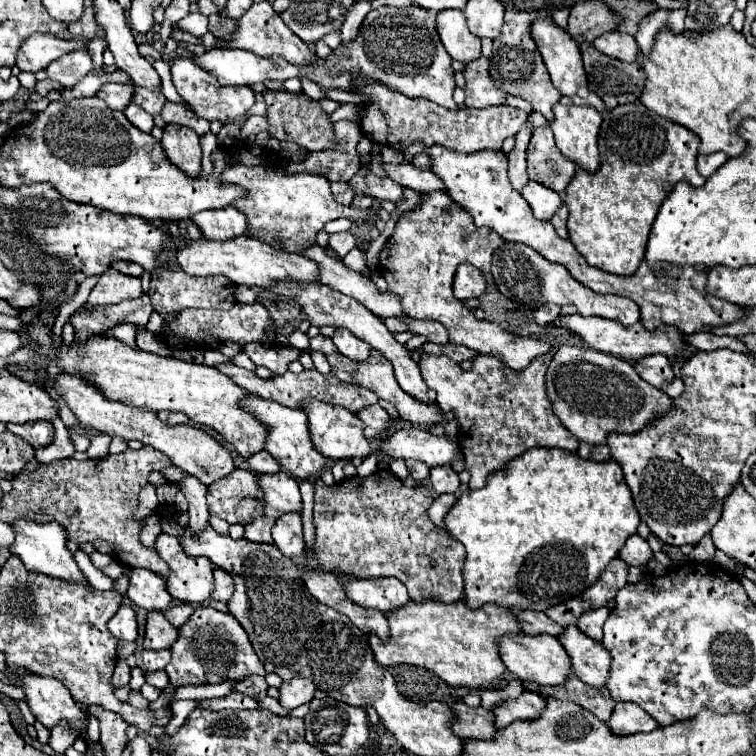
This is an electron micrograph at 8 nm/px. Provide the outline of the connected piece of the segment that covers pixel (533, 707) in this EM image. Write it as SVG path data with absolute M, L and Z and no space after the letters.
M522 692L516 700L508 700L494 708L498 728L512 724L514 720L536 720L546 708L546 698L536 692Z

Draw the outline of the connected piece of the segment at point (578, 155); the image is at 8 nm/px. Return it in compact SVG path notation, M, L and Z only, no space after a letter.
M556 104L554 106L554 116L556 118L550 126L552 126L556 146L560 148L560 152L564 156L568 156L570 160L574 160L580 168L584 168L588 172L594 172L600 166L600 154L598 154L596 140L598 140L602 114L592 106L574 106L574 104L572 106L562 106L562 104Z

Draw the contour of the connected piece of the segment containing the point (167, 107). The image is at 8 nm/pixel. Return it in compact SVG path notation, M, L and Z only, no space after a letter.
M166 102L162 108L162 118L166 124L180 124L180 126L188 126L192 128L198 136L210 132L210 122L202 120L200 116L196 116L188 106L184 104L176 104L176 102Z

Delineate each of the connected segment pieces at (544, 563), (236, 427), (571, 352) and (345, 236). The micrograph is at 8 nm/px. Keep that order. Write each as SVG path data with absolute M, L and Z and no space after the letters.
M534 448L524 452L522 456L518 456L516 460L512 460L508 464L508 468L504 468L502 472L494 472L492 476L488 476L488 482L482 490L468 490L464 492L456 504L452 506L452 510L446 514L444 518L446 524L446 532L450 534L452 540L458 540L464 544L466 548L466 560L464 560L464 568L462 568L462 576L464 576L464 602L476 610L486 602L510 608L510 610L538 610L544 612L546 608L552 608L556 604L562 604L574 596L580 596L586 588L590 588L598 576L602 574L602 570L606 570L606 566L610 564L610 560L614 560L622 548L622 544L628 540L628 536L632 536L640 524L640 516L634 508L634 500L632 494L626 486L622 468L618 462L608 460L608 462L592 462L592 460L582 460L576 452L568 452L568 450L560 450L560 448Z
M90 336L84 344L74 342L72 346L62 346L58 358L62 372L86 376L112 400L122 400L134 406L146 406L154 412L184 412L192 422L214 428L236 446L242 458L260 452L266 444L266 424L262 424L252 412L246 412L240 406L240 400L250 394L244 392L244 388L238 388L238 384L228 380L214 366L184 362L178 358L164 358L158 354L144 352L140 348L130 348L118 342L116 338L106 336Z
M560 346L548 366L546 386L552 408L562 424L578 440L590 444L606 444L612 432L640 432L652 420L666 416L674 408L672 398L646 384L630 362L584 346Z
M352 232L330 234L330 248L332 248L340 258L344 258L354 246L356 246L356 238L352 236Z

